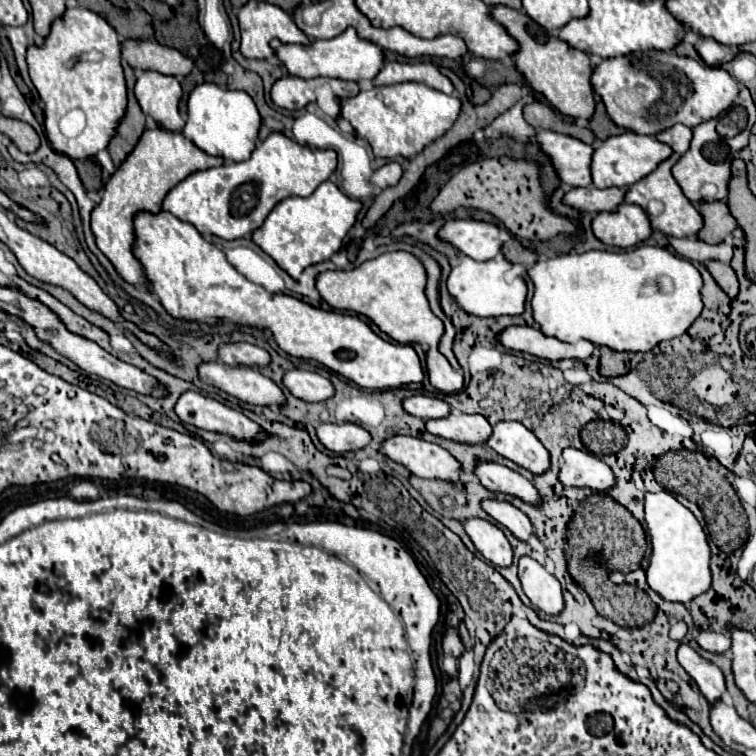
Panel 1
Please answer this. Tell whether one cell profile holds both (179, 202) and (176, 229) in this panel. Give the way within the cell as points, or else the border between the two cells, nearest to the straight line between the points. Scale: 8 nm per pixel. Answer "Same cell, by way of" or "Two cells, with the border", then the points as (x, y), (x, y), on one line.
Two cells, with the border (161, 211), (170, 212), (178, 220), (192, 224), (201, 235), (206, 236)

